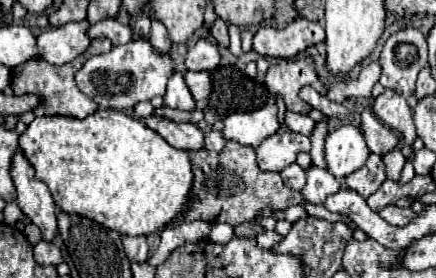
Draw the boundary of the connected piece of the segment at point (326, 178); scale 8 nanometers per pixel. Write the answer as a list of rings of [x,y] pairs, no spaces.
[[[312,166],[312,168],[306,172],[306,176],[308,176],[308,182],[306,182],[302,194],[304,194],[304,198],[306,198],[308,202],[312,202],[312,204],[322,204],[322,202],[326,200],[326,196],[338,192],[340,186],[342,186],[340,180],[336,180],[336,178],[334,178],[328,170],[324,170],[324,168]]]

